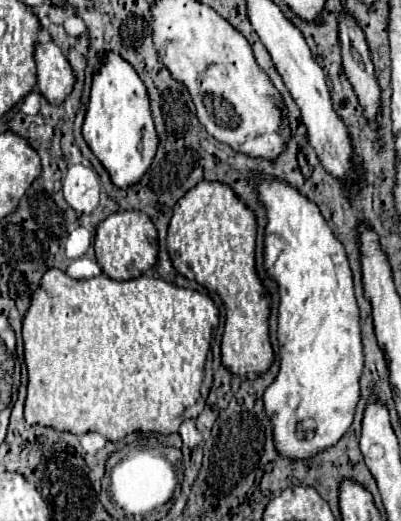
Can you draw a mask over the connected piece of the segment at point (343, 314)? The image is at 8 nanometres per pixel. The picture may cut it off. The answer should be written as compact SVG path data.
M255 173L255 191L267 209L263 267L279 287L277 339L281 369L263 395L265 413L275 431L277 451L291 459L307 459L335 445L351 427L359 401L359 377L363 371L363 345L359 329L359 307L353 295L353 277L343 245L329 229L319 207L279 177Z

